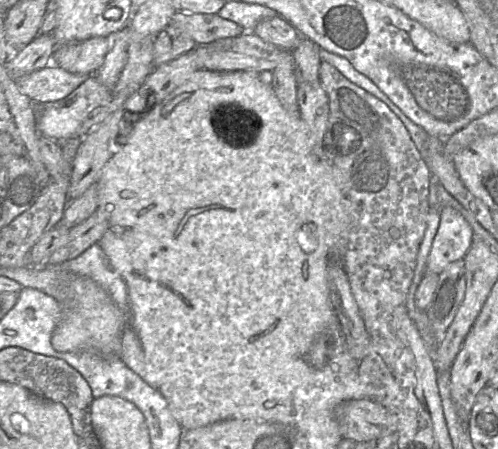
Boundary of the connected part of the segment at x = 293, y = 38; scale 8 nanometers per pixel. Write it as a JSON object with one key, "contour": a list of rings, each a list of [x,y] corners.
{"contour":[[[280,16],[262,20],[255,27],[253,34],[276,48],[292,51],[299,43],[301,34]]]}

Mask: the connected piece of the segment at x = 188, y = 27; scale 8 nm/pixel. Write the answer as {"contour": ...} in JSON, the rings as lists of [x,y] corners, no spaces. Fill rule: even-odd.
{"contour":[[[177,12],[170,25],[192,38],[197,46],[208,45],[222,39],[236,38],[244,33],[238,24],[218,14]]]}

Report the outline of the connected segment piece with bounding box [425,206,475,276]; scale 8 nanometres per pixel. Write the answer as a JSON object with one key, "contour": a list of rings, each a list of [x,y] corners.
{"contour":[[[444,206],[440,211],[440,222],[433,239],[425,272],[439,274],[451,263],[464,260],[474,232],[468,221],[457,210]]]}

